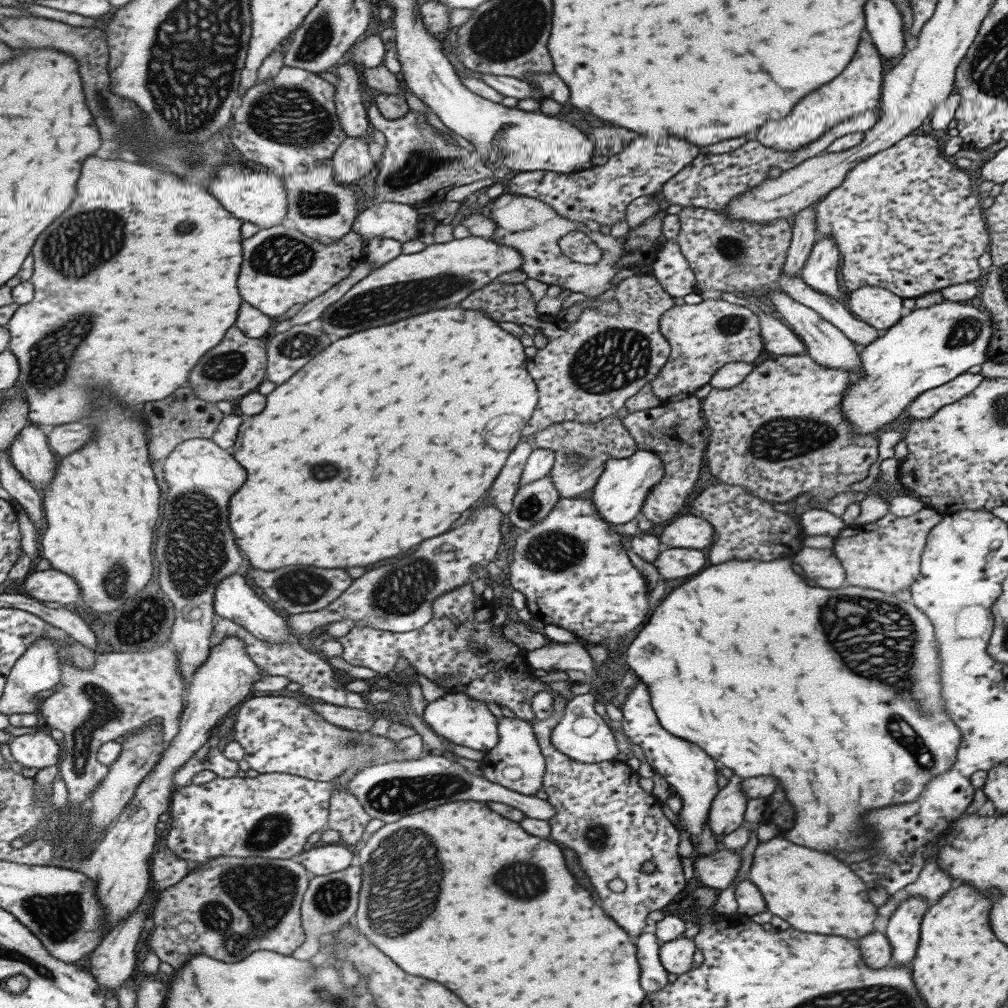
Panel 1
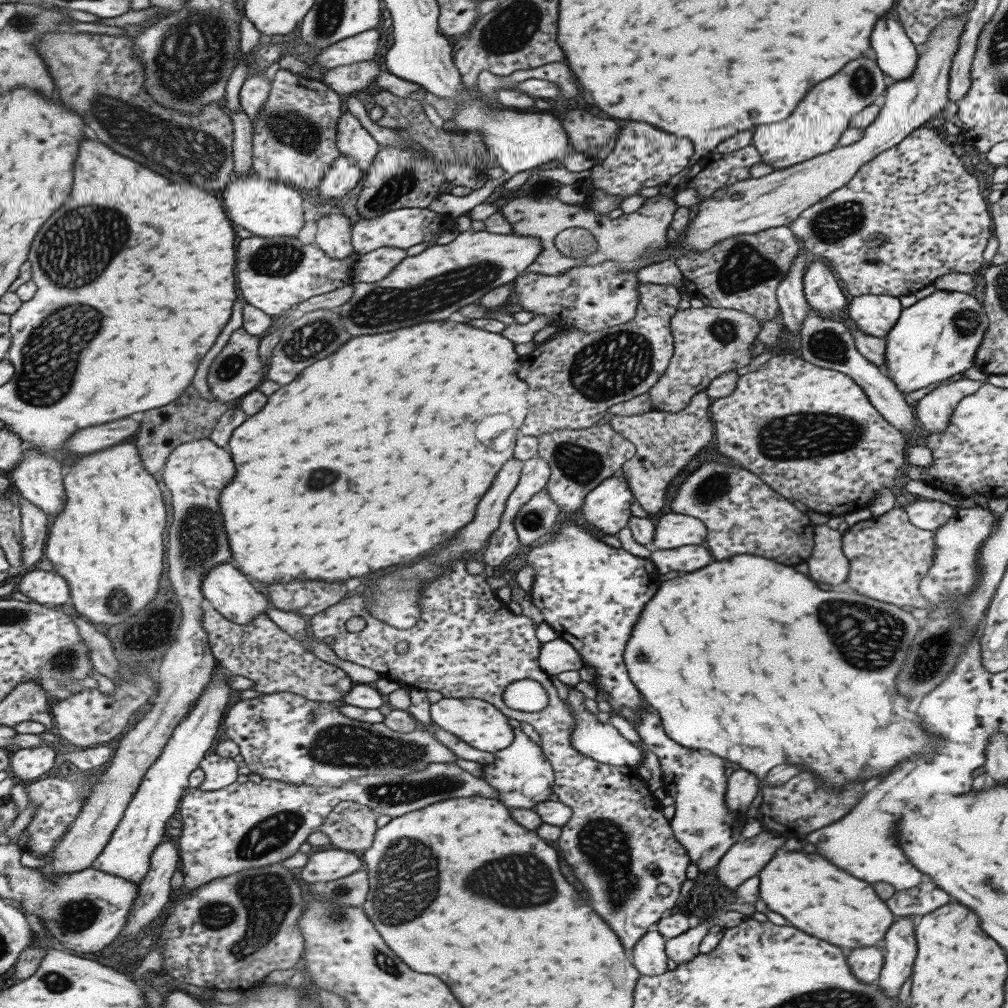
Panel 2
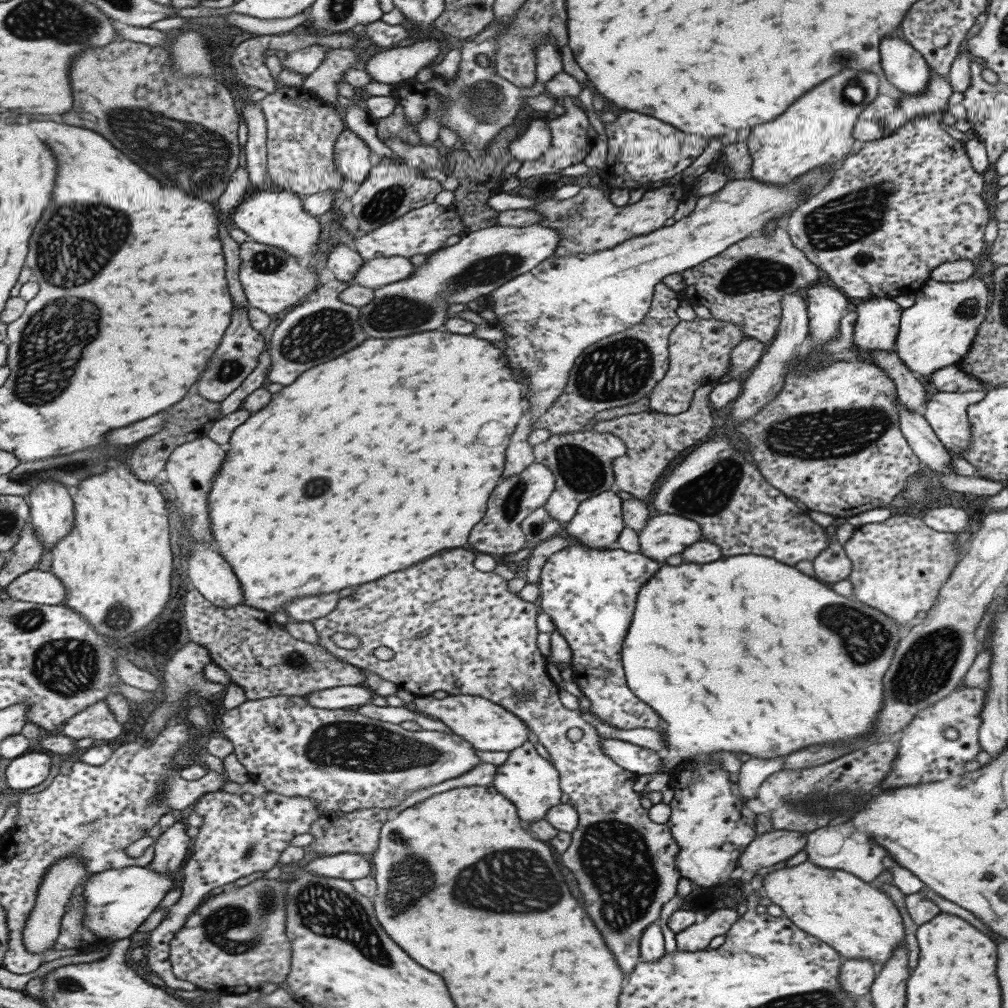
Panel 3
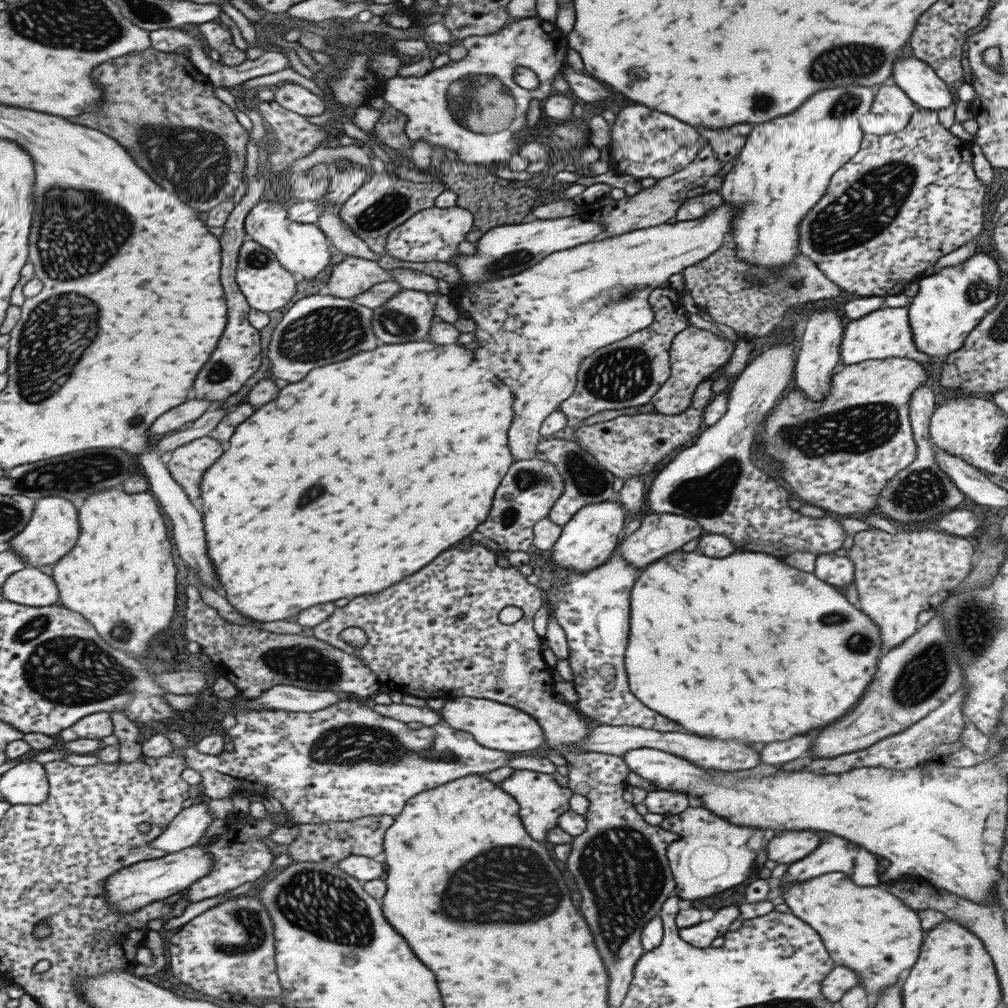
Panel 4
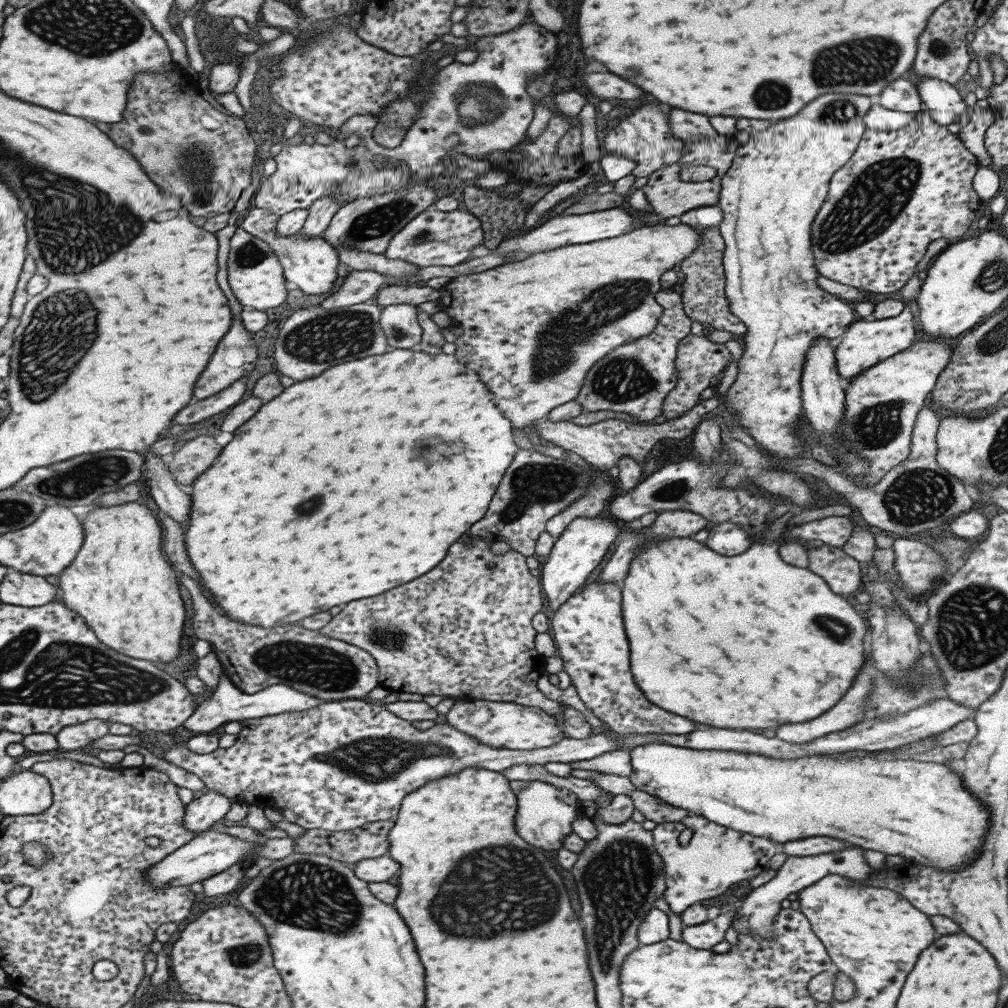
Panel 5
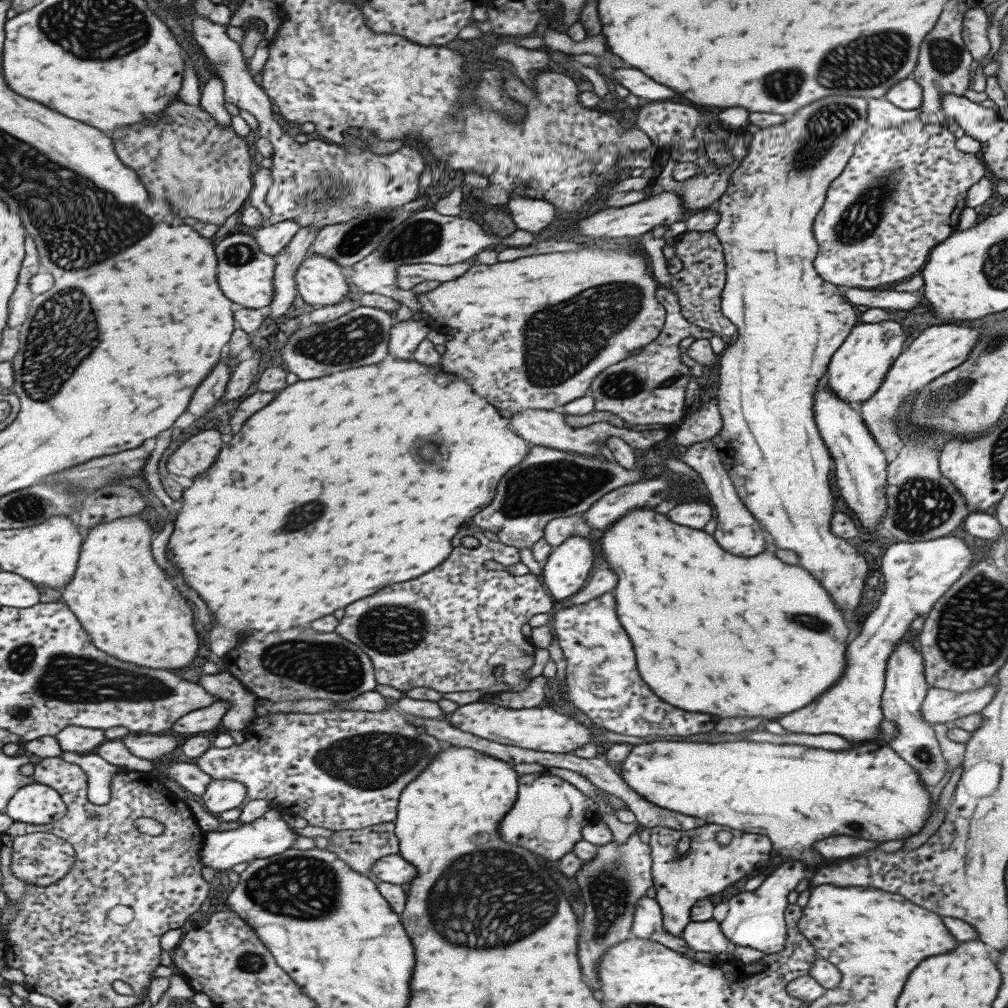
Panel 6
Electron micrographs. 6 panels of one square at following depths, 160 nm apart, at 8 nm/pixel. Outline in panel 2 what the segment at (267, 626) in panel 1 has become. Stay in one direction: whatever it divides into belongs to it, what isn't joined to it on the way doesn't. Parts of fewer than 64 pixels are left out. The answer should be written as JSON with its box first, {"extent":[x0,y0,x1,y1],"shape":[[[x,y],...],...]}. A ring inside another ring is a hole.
{"extent":[201,564,268,624],"shape":[[[221,564],[211,571],[205,573],[205,577],[201,583],[201,592],[205,600],[205,604],[215,609],[223,618],[234,622],[235,624],[247,624],[258,615],[268,610],[268,599],[262,593],[257,592],[247,578],[231,568],[229,564]]]}

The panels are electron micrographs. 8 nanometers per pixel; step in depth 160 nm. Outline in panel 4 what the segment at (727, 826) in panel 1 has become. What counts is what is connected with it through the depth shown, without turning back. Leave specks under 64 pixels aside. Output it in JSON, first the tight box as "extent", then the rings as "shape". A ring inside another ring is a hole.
{"extent":[758,732,817,764],"shape":[[[807,732],[805,736],[793,736],[785,742],[771,742],[765,744],[758,756],[761,764],[781,764],[799,758],[806,750],[809,750],[816,739],[817,732]]]}

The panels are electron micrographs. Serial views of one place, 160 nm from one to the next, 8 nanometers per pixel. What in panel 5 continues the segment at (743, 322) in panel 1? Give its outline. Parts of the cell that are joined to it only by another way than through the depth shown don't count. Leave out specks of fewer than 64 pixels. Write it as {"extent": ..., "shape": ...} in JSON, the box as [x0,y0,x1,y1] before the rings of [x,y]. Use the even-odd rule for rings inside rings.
{"extent":[662,333,730,419],"shape":[[[691,333],[684,336],[678,342],[674,358],[677,380],[675,386],[667,392],[663,399],[662,415],[667,419],[674,419],[695,405],[698,402],[699,393],[711,387],[709,380],[714,376],[721,376],[721,372],[729,362],[729,356],[730,353],[723,343],[710,342],[705,336],[696,336]]]}

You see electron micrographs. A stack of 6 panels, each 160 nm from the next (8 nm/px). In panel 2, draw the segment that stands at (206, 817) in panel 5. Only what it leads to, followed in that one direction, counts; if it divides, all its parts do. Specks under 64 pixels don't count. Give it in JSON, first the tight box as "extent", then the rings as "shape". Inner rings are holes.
{"extent":[119,839,179,947],"shape":[[[170,839],[161,841],[152,851],[150,856],[150,865],[148,871],[144,874],[142,881],[138,883],[138,895],[132,900],[130,911],[127,916],[127,924],[123,926],[122,932],[119,932],[119,938],[123,938],[126,947],[127,941],[133,941],[135,935],[139,933],[145,926],[148,926],[154,920],[162,908],[170,902],[174,892],[171,890],[171,875],[179,867],[177,847],[175,847]]]}

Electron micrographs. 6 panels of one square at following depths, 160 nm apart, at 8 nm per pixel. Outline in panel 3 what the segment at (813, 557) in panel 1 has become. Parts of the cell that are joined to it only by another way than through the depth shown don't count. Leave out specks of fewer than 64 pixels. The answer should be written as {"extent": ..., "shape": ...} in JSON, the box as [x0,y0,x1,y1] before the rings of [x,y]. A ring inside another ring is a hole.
{"extent":[812,525,851,583],"shape":[[[828,525],[825,529],[828,547],[812,560],[813,578],[822,583],[846,580],[851,573],[850,560],[834,537],[835,525]]]}

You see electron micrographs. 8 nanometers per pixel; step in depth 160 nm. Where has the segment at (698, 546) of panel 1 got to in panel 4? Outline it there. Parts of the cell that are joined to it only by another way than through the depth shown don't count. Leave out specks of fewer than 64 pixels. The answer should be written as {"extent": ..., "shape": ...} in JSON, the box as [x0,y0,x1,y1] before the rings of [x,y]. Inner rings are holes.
{"extent":[617,513,702,570],"shape":[[[667,513],[645,515],[639,527],[618,544],[617,550],[630,564],[629,566],[643,570],[645,564],[651,564],[665,554],[678,550],[689,540],[697,539],[701,530],[702,528],[694,520],[681,515]]]}

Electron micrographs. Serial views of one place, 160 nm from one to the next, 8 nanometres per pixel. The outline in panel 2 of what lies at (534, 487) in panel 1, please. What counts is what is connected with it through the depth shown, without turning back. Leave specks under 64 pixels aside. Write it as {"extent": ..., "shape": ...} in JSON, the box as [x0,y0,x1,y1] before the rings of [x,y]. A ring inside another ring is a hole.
{"extent":[514,487,559,544],"shape":[[[546,487],[531,496],[526,504],[519,508],[519,512],[514,516],[514,529],[518,536],[518,541],[523,544],[535,542],[547,532],[551,532],[559,509],[549,498]]]}

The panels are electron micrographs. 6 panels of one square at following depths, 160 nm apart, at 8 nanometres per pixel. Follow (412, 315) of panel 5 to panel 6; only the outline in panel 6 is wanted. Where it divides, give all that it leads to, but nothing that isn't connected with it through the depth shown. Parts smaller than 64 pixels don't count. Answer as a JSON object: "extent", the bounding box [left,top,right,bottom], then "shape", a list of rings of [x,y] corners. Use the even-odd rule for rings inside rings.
{"extent":[388,319,430,360],"shape":[[[408,319],[395,322],[389,331],[388,353],[407,360],[430,329],[426,320]]]}

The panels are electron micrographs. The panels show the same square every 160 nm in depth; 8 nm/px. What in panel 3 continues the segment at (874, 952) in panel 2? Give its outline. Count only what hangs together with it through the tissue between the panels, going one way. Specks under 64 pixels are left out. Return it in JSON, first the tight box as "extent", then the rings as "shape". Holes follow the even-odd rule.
{"extent":[839,960,875,997],"shape":[[[845,960],[839,970],[839,984],[847,995],[858,997],[870,992],[875,980],[875,963],[870,960]]]}

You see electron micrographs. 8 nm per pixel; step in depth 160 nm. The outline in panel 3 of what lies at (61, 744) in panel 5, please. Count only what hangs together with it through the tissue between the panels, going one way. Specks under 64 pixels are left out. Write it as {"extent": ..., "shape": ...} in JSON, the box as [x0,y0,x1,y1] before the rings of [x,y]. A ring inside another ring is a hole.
{"extent":[61,700,121,741],"shape":[[[104,700],[86,707],[83,712],[65,720],[61,735],[75,741],[80,738],[111,741],[121,732],[120,722],[109,712]]]}

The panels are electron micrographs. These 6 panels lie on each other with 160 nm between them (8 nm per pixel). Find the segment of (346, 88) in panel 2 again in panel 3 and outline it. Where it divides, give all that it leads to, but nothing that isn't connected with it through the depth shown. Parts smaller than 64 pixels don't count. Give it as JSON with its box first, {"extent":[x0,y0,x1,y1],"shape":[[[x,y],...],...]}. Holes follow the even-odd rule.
{"extent":[301,48,357,104],"shape":[[[330,48],[325,58],[313,72],[313,77],[307,77],[301,88],[313,94],[327,104],[337,104],[337,79],[341,79],[345,70],[353,68],[357,62],[357,54],[350,48]]]}

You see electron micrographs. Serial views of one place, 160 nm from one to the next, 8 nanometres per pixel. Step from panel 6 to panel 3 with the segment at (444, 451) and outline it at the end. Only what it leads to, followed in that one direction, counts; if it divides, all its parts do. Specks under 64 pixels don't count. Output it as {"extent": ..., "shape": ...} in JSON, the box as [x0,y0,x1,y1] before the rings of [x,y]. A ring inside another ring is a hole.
{"extent":[207,329,521,614],"shape":[[[438,329],[435,332],[421,332],[415,336],[389,340],[363,340],[363,344],[347,350],[343,356],[337,356],[335,360],[303,372],[293,382],[293,386],[285,386],[275,392],[265,408],[251,414],[239,428],[235,428],[235,432],[231,432],[228,441],[231,448],[225,452],[223,463],[207,494],[211,536],[219,548],[219,554],[231,566],[241,584],[242,604],[271,614],[281,610],[281,604],[285,604],[287,598],[329,594],[349,586],[359,586],[389,572],[413,566],[439,550],[465,546],[469,531],[485,512],[483,502],[487,502],[491,490],[501,478],[503,452],[509,444],[509,436],[513,434],[517,420],[521,418],[521,412],[521,386],[511,378],[501,350],[487,340],[439,332]]]}

